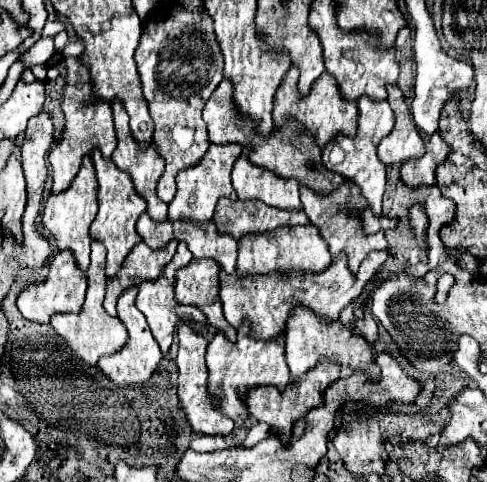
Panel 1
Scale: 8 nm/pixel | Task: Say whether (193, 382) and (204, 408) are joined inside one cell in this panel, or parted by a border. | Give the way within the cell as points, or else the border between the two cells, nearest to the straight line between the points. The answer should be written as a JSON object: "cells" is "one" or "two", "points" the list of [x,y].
{"cells":"one","points":[[193,389],[204,407]]}

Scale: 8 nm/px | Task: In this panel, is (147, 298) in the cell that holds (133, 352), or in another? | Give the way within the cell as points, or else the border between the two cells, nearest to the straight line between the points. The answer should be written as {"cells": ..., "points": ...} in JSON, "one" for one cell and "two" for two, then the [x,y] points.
{"cells":"two","points":[[138,285],[136,307],[142,312],[142,315],[145,315],[146,323],[149,323],[150,331],[153,333],[154,339],[159,343],[162,353]]}

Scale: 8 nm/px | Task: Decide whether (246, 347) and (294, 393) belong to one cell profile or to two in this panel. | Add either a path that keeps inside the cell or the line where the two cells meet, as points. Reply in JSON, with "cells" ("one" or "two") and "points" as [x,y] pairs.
{"cells":"two","points":[[246,411],[245,403],[239,398],[238,391],[247,391],[249,388],[254,388],[258,385],[271,385],[285,389],[289,385],[290,379]]}

